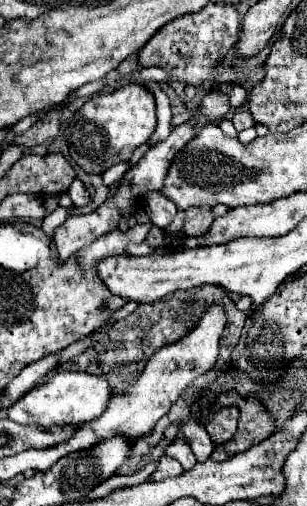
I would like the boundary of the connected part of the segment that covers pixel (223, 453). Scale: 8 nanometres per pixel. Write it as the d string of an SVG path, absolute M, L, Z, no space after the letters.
M231 389L231 391L225 391L223 395L219 395L219 399L211 407L211 411L217 411L219 407L225 407L225 405L237 405L241 411L241 419L239 419L237 433L225 445L215 447L215 451L211 455L211 459L215 459L215 461L227 461L231 455L247 451L249 447L261 443L275 431L271 417L265 413L263 405L259 401L255 401L253 397L241 399Z

